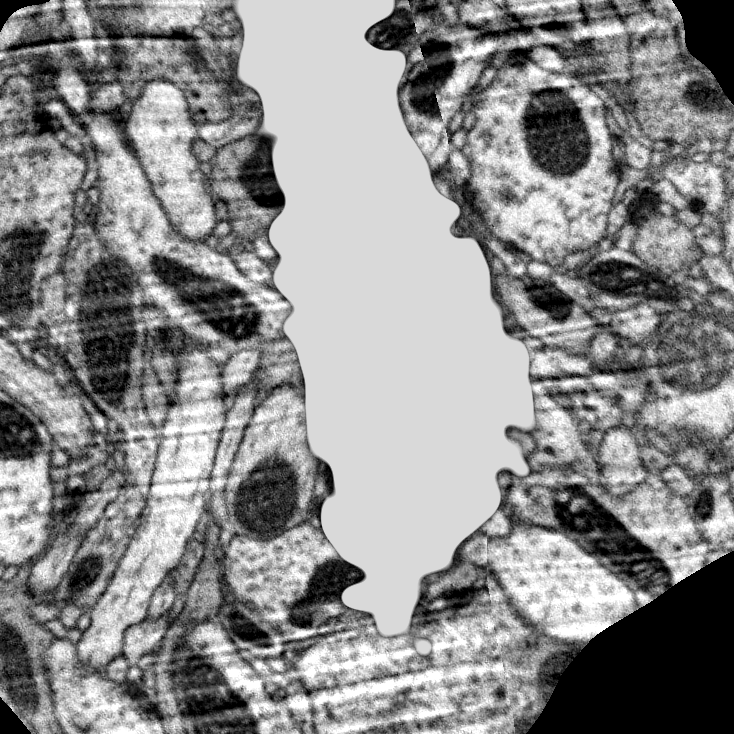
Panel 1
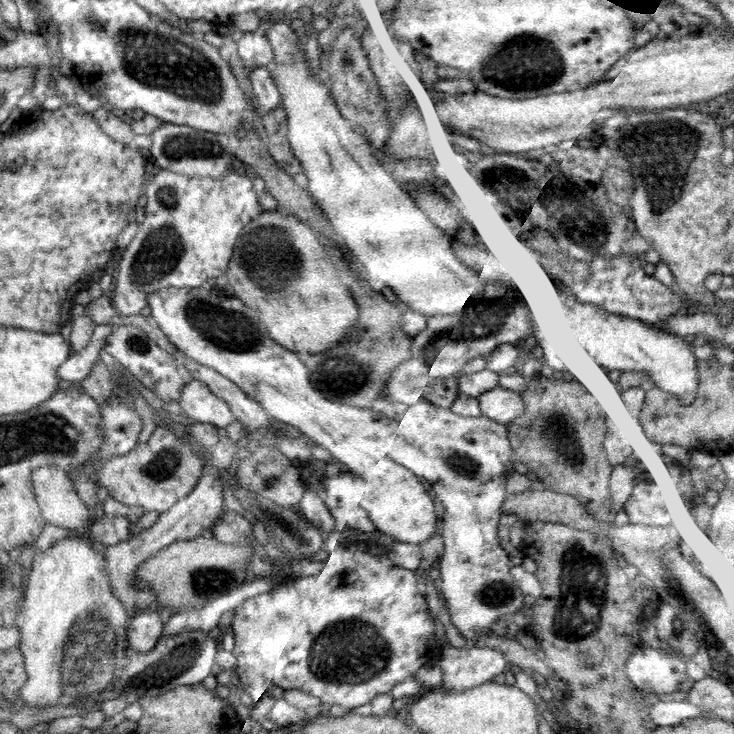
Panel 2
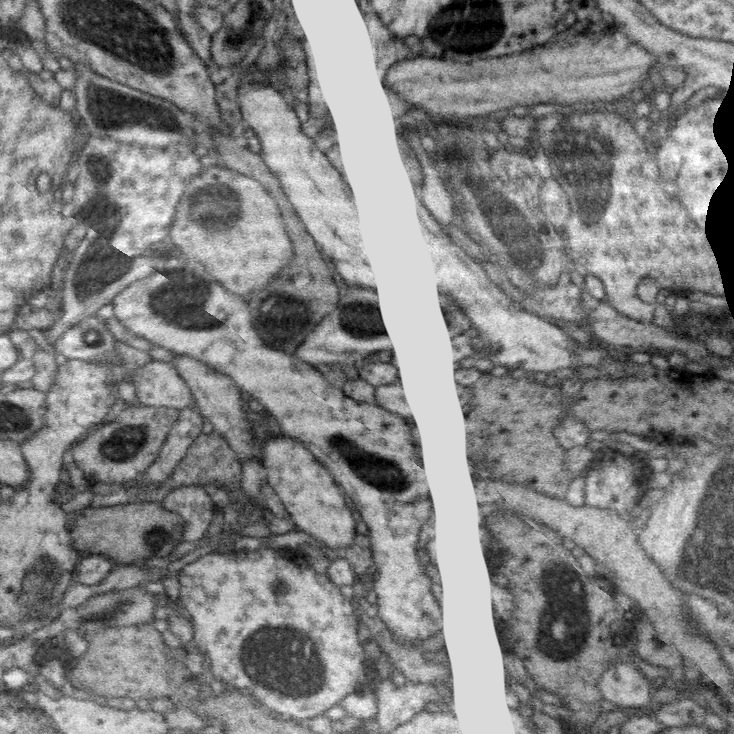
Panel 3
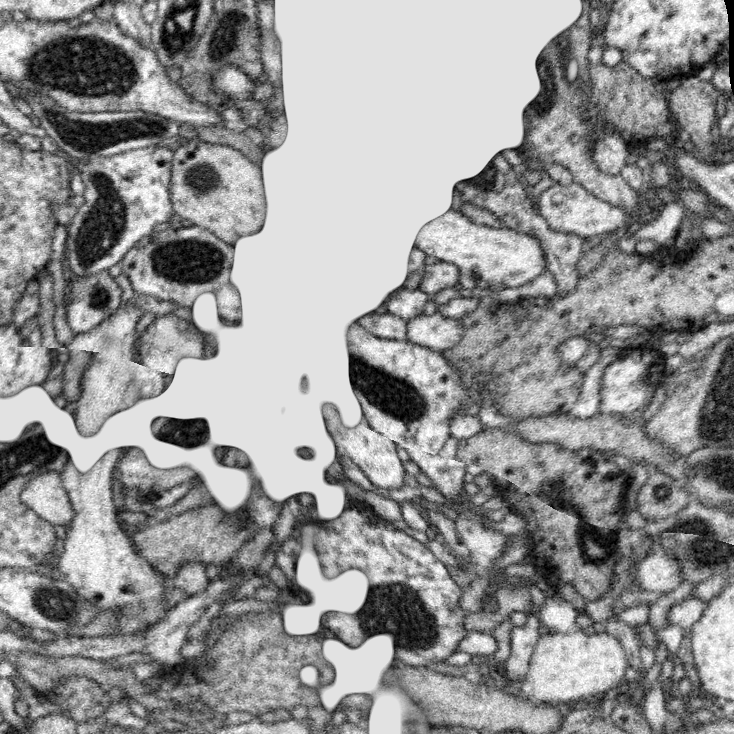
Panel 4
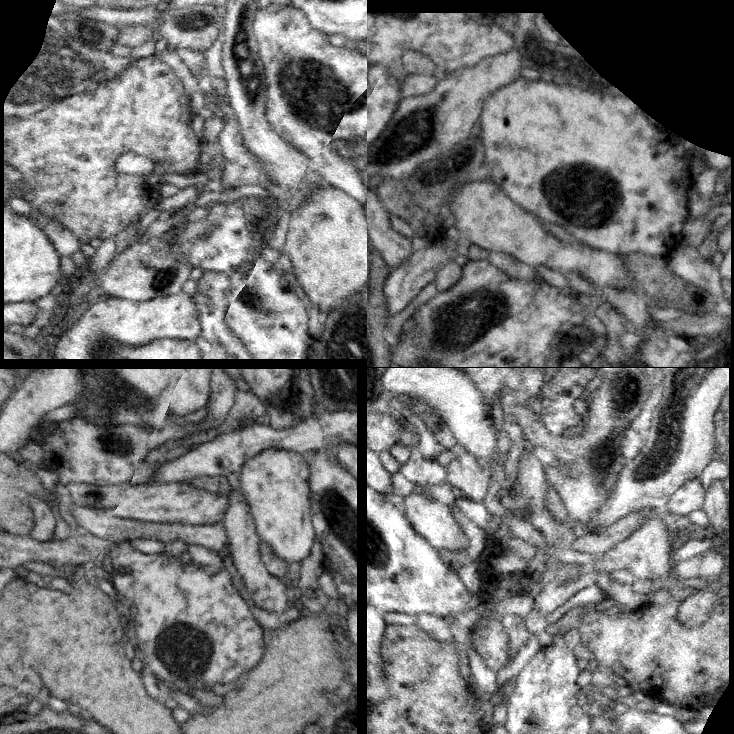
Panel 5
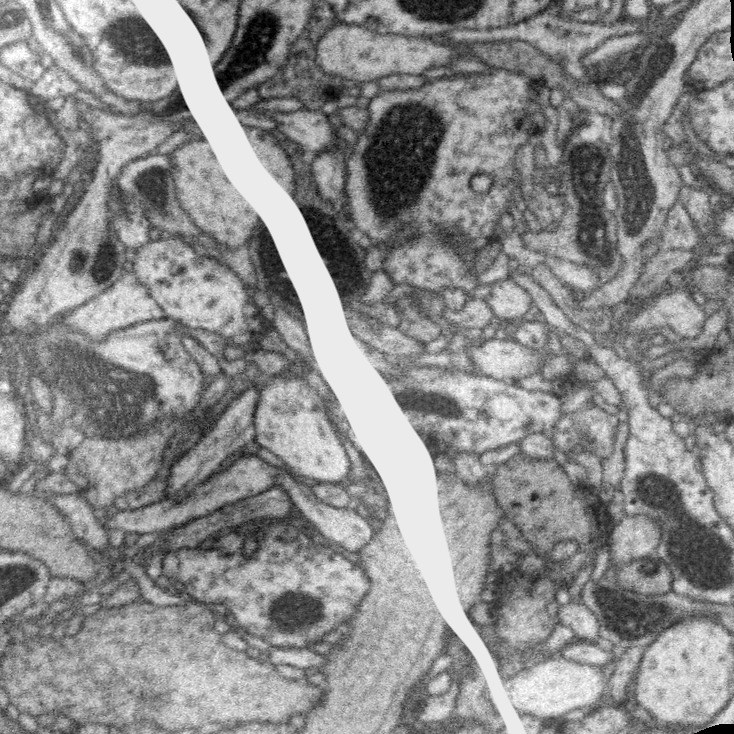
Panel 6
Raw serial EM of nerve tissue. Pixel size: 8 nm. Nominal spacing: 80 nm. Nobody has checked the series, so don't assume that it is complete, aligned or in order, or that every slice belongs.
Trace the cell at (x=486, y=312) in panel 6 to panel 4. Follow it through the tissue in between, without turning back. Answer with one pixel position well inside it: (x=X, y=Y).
(x=408, y=303)

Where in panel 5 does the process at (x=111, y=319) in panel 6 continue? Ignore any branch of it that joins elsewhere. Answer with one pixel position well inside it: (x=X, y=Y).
(x=58, y=383)

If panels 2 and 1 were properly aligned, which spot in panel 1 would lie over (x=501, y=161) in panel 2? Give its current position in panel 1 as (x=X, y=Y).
(x=98, y=397)

